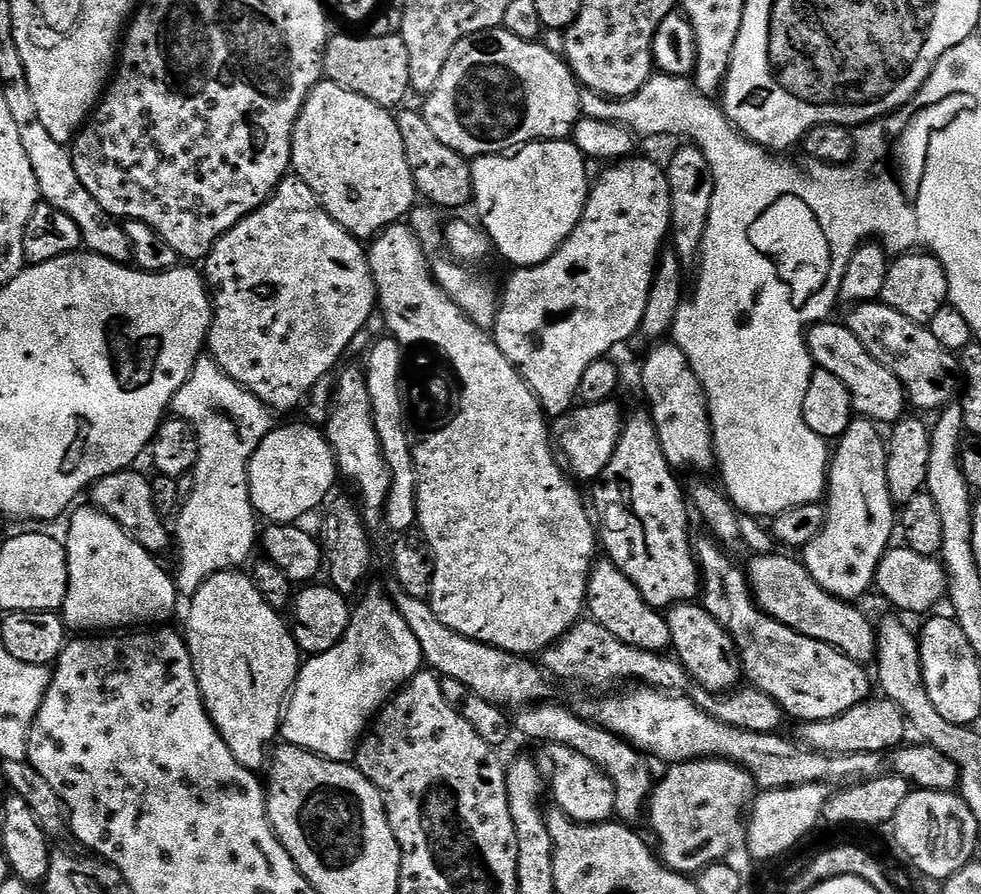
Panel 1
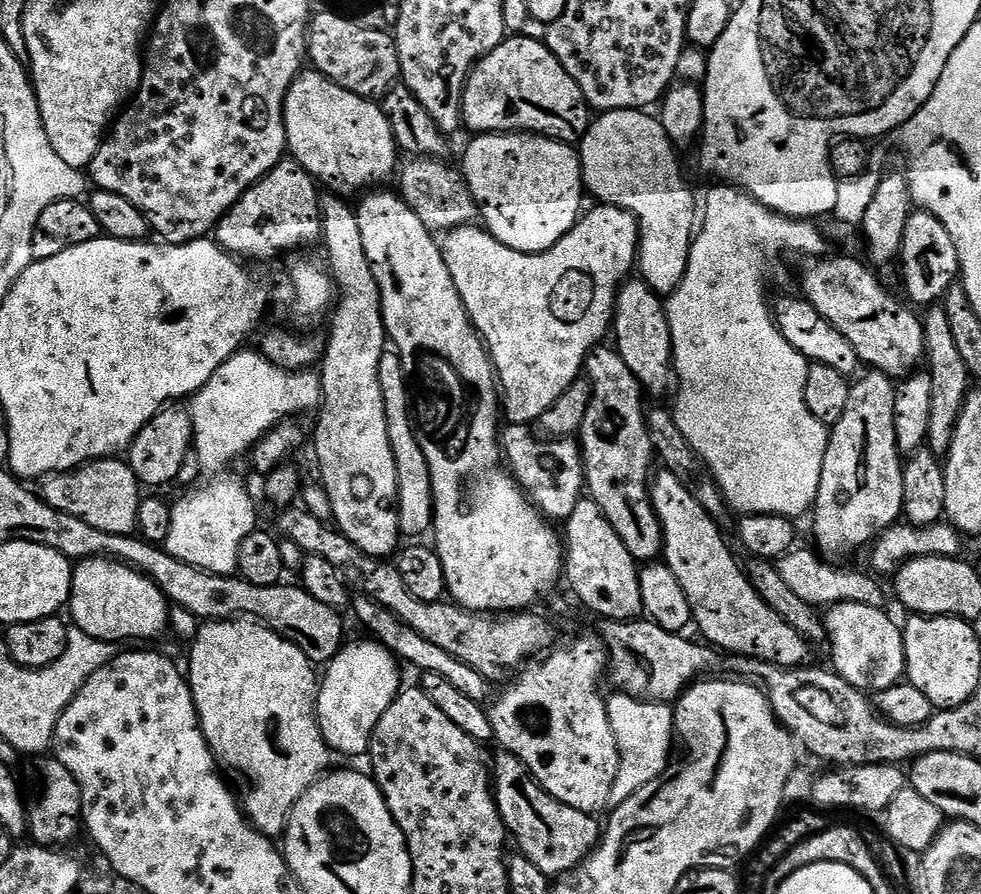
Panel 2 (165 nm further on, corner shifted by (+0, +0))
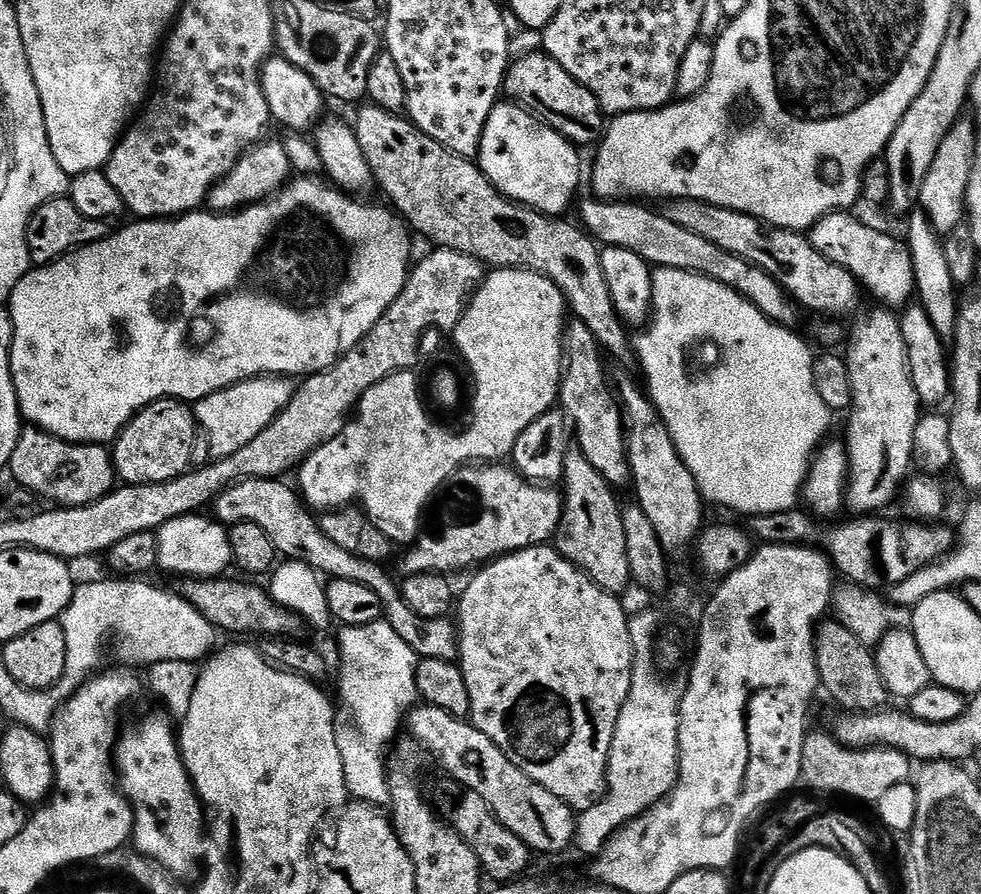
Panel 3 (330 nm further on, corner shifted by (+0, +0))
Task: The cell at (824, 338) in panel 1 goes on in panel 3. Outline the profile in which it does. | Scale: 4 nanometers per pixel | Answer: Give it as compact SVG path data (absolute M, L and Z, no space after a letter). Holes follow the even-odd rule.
M591 199L581 206L578 220L597 245L604 248L634 250L634 254L638 254L638 258L645 260L649 266L693 272L714 282L722 282L722 286L747 298L767 320L780 324L783 328L797 327L796 301L785 292L777 280L770 278L770 274L758 270L758 266L738 258L738 254L730 254L730 250L721 250L719 246L714 246L714 242L706 242L706 238L701 238L699 234L690 234L690 230L674 226L674 222L670 222L667 215L660 213L659 216L658 213L643 208L640 205L643 203Z

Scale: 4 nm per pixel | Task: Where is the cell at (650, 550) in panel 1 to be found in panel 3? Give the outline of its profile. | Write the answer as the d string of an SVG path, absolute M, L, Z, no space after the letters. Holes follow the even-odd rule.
M572 318L564 330L564 351L566 363L562 368L559 407L574 425L574 444L578 451L590 461L590 466L606 478L609 485L627 485L630 480L628 451L624 448L624 418L620 411L617 393L608 385L604 373L605 357L597 344L594 334L586 330L581 320Z

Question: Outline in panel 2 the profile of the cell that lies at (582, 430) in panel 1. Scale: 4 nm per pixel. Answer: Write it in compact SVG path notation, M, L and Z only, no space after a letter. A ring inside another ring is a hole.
M508 424L502 432L503 459L537 510L549 521L566 522L586 492L584 454L575 439L545 438L532 430L526 424Z

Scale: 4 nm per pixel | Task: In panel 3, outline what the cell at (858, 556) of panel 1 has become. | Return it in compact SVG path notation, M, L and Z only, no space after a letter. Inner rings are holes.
M873 306L864 317L856 324L856 329L850 332L852 334L852 345L846 351L848 369L850 370L850 386L852 387L852 406L848 420L848 436L846 435L846 447L848 450L848 487L846 489L846 504L849 509L853 508L856 514L876 514L879 508L884 508L896 496L896 491L901 491L910 469L913 467L912 447L914 446L914 426L918 426L922 415L922 405L918 394L914 390L914 382L910 382L908 373L908 359L906 358L906 346L902 342L902 330L900 329L900 317L895 311L889 310L883 306Z

